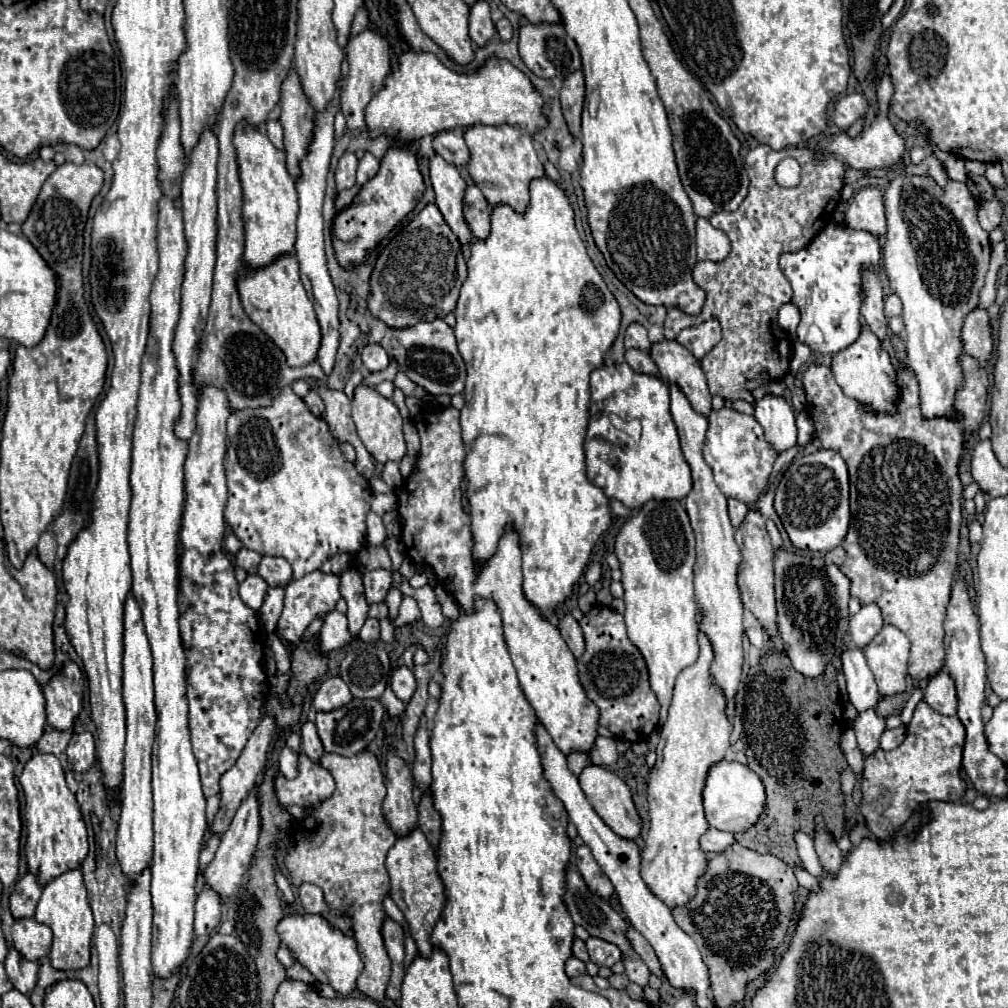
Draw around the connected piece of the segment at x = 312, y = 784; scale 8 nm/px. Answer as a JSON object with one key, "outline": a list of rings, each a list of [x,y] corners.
{"outline":[[[291,731],[287,735],[287,745],[299,753],[299,773],[295,779],[287,779],[281,773],[275,777],[275,793],[281,805],[309,807],[321,799],[331,797],[335,781],[329,771],[311,761],[301,749],[301,735]]]}

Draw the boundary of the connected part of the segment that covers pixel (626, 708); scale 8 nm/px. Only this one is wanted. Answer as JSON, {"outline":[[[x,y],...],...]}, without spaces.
{"outline":[[[597,605],[583,617],[581,631],[585,651],[577,659],[577,671],[587,697],[599,709],[599,725],[607,727],[617,739],[629,743],[645,741],[659,721],[659,701],[651,693],[643,655],[627,637],[623,615]]]}

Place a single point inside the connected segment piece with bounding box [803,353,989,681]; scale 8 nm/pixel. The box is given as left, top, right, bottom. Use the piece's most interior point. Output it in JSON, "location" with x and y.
{"location":[902,544]}

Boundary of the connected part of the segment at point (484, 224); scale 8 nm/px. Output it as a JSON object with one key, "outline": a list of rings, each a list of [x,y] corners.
{"outline":[[[469,185],[465,189],[465,199],[463,199],[463,215],[465,221],[477,239],[485,239],[489,235],[489,215],[491,215],[491,205],[483,197],[481,189],[477,185]]]}

